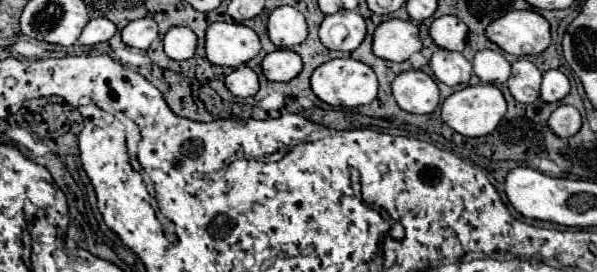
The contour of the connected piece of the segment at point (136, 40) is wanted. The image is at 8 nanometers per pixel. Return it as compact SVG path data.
M151 18L133 20L121 30L121 38L131 48L147 50L157 40L157 22Z

